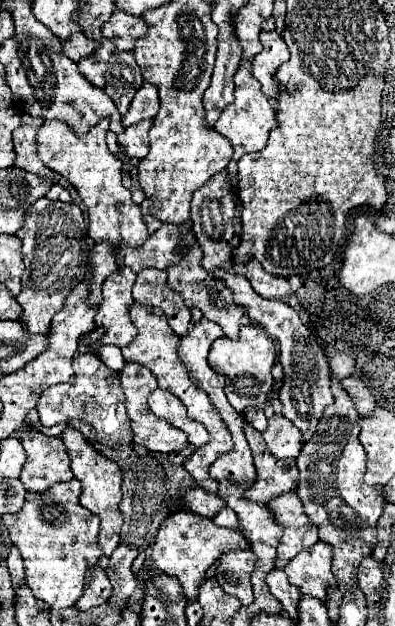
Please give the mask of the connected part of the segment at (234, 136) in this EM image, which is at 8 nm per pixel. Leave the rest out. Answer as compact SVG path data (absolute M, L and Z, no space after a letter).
M243 59L237 73L235 73L235 101L231 105L227 105L219 117L219 121L215 123L215 129L227 137L235 149L231 163L227 165L229 175L237 173L237 161L245 155L245 153L253 153L263 149L263 145L269 139L269 131L277 127L277 113L273 109L273 105L269 103L269 99L263 95L263 91L259 89L259 83L255 81L253 73L251 73L251 61Z

